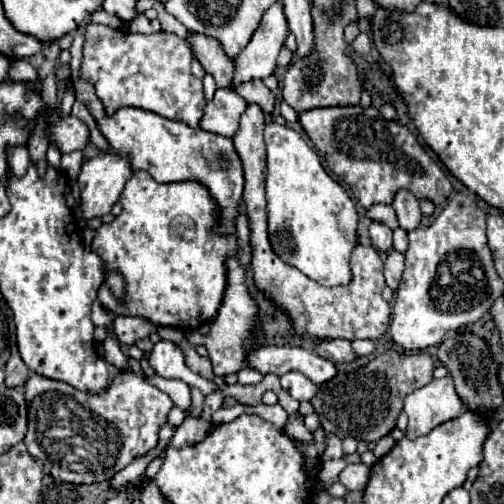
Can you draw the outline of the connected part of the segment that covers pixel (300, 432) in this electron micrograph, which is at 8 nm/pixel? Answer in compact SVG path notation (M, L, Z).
M293 413L293 415L289 417L289 421L287 421L287 425L285 425L285 431L287 431L291 437L295 437L295 439L303 439L303 441L313 439L311 431L309 431L309 429L305 427L305 423L303 423L303 415L301 415L301 413Z

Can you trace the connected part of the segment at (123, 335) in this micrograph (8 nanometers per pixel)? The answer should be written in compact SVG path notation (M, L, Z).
M117 317L113 321L113 329L115 335L119 339L119 343L123 345L135 345L139 339L149 337L149 333L155 329L153 323L145 321L145 319L133 319L133 317Z

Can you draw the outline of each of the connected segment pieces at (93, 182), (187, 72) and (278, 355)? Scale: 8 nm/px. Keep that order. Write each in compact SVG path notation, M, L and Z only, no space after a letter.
M113 151L99 153L97 157L85 161L83 169L77 177L79 189L83 191L83 195L81 195L83 203L81 203L79 209L75 209L77 217L85 221L85 219L91 219L91 217L103 217L105 213L109 213L111 207L119 201L119 195L123 193L123 187L131 179L131 175L133 175L133 169L129 165L129 157L123 157L123 155L113 153Z
M97 23L85 25L81 77L95 85L105 111L139 107L161 117L197 127L203 117L203 81L191 73L191 49L185 39L173 33L131 35Z
M255 347L247 353L247 367L267 375L285 375L289 371L301 371L315 385L329 381L335 375L335 365L329 359L321 359L303 347Z

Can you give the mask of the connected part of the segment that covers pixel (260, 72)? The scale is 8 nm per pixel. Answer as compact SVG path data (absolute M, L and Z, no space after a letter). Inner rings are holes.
M277 1L261 19L257 31L253 33L249 45L233 59L235 73L231 87L253 79L265 79L275 71L275 61L279 49L285 43L289 29L283 15L283 3Z

